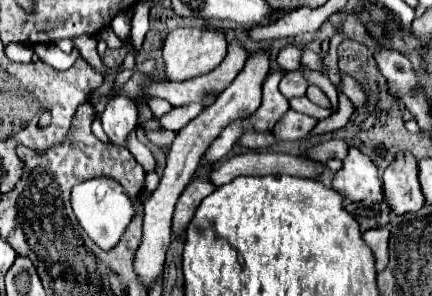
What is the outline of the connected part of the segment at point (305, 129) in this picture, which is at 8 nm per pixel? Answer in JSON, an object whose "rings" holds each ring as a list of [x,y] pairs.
{"rings":[[[292,108],[282,116],[282,120],[274,126],[274,136],[278,140],[300,140],[312,132],[312,128],[318,124],[312,116],[294,112]]]}

